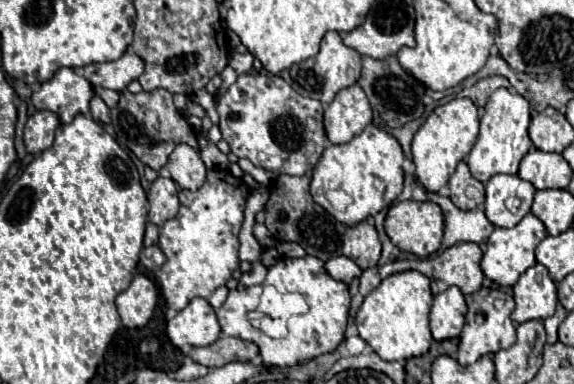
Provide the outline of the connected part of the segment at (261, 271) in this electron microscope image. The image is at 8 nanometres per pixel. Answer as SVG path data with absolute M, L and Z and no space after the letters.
M257 260L257 262L251 264L251 270L245 272L245 274L239 278L239 282L241 282L243 286L255 286L255 284L263 284L263 282L265 282L265 276L267 276L267 268Z

